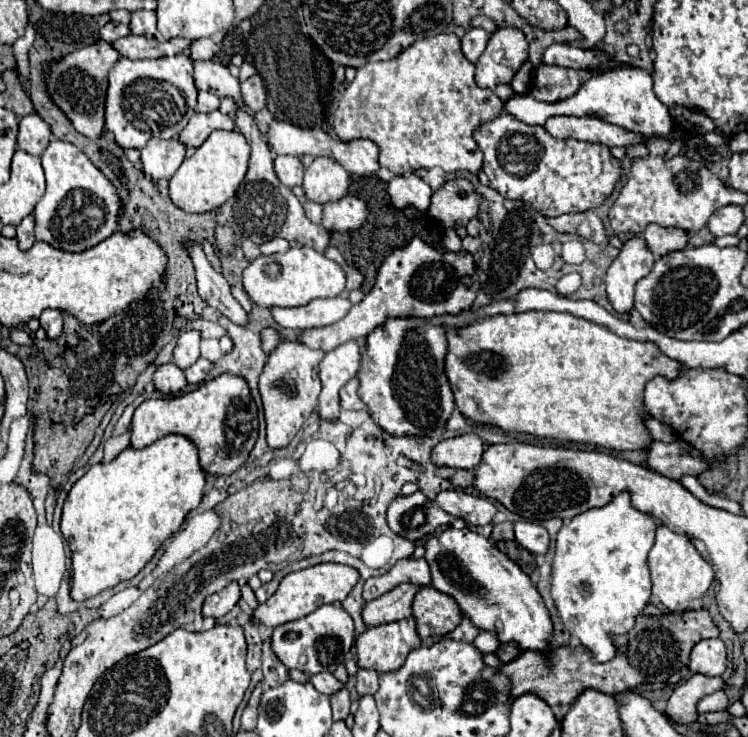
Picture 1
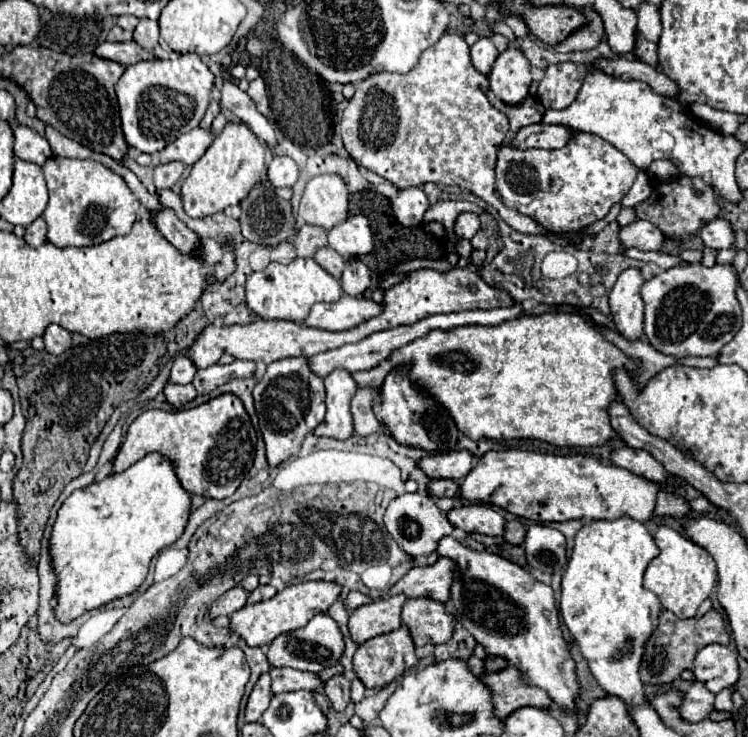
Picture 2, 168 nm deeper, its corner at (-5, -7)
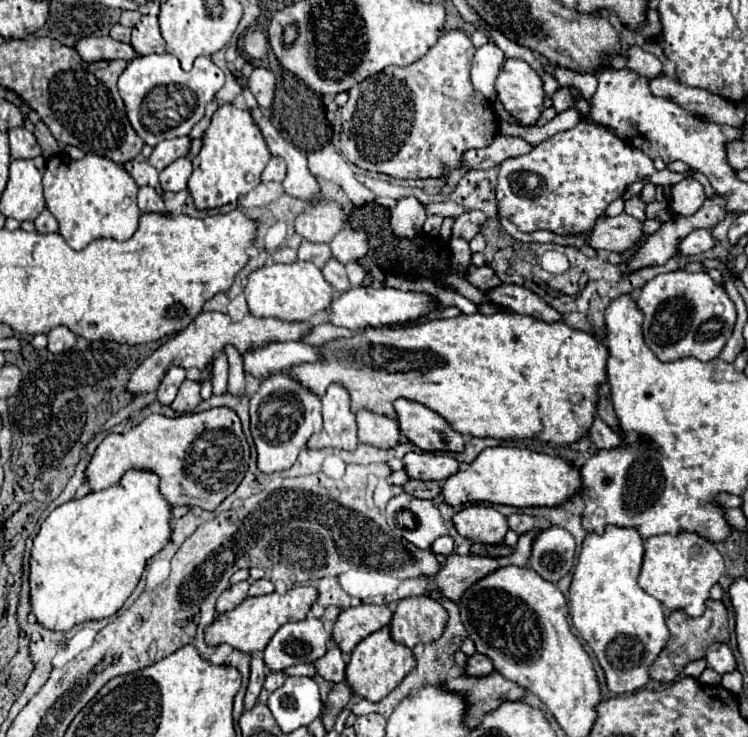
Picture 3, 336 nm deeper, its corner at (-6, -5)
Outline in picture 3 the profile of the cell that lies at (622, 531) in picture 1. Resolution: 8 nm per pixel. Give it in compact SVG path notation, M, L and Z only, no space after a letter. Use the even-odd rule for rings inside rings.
M606 526L602 536L596 532L588 532L588 536L582 542L578 562L572 570L572 586L570 586L570 602L568 602L572 624L596 654L596 660L606 676L606 686L616 694L640 690L650 680L648 666L654 662L654 658L668 640L668 628L664 624L662 604L638 586L644 550L646 550L644 538L638 534L636 528Z

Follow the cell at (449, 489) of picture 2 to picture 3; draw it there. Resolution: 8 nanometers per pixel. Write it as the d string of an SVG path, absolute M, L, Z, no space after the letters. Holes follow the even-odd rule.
M410 480L404 484L404 492L416 496L416 498L428 498L434 500L442 494L442 486L438 482L424 482L424 480Z

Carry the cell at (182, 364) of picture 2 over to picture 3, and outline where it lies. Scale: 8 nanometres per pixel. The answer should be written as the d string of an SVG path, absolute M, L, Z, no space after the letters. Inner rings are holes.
M172 366L166 372L166 376L164 376L164 380L162 380L160 388L158 388L158 402L168 406L174 400L174 396L178 394L178 388L184 382L184 378L186 378L186 370L180 368L180 366Z

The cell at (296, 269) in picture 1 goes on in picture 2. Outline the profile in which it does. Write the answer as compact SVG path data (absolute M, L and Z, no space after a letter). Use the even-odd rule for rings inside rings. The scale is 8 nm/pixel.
M295 258L291 264L271 262L265 270L253 272L245 282L247 306L263 320L291 320L303 322L317 302L337 302L341 298L341 284L325 272L313 258Z

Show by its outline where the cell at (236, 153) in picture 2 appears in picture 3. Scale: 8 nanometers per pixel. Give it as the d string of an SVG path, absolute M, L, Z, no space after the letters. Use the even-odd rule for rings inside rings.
M220 106L212 116L212 124L204 134L204 146L192 160L192 174L188 178L188 192L194 198L196 210L220 208L224 204L236 202L240 196L248 194L260 184L260 174L270 160L270 150L258 132L248 110L238 110L236 106Z

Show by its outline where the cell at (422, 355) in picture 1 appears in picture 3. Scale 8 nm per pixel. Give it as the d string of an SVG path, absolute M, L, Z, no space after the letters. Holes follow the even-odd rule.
M398 398L394 402L400 432L424 452L462 452L462 434L424 404Z

